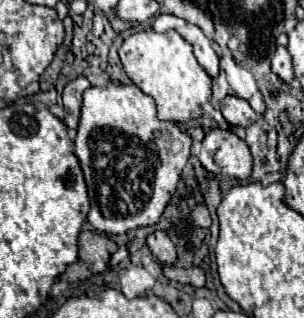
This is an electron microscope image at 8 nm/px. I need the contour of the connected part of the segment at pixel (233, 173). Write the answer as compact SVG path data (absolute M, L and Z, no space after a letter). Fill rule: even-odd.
M221 128L205 134L199 160L205 170L213 174L227 174L237 180L245 180L253 166L249 146L237 134Z

